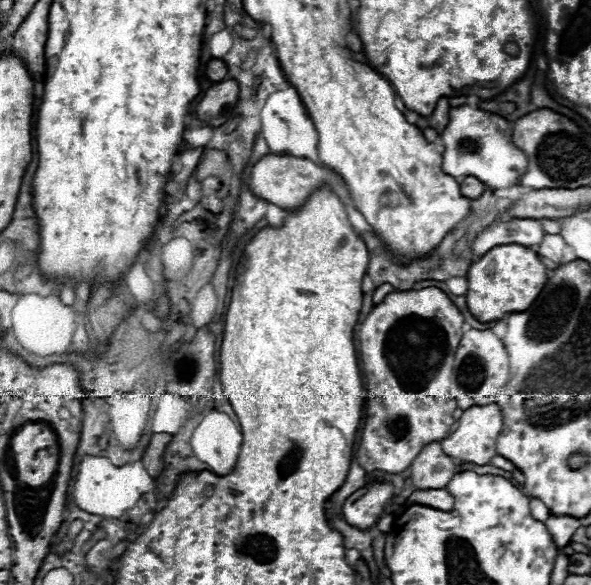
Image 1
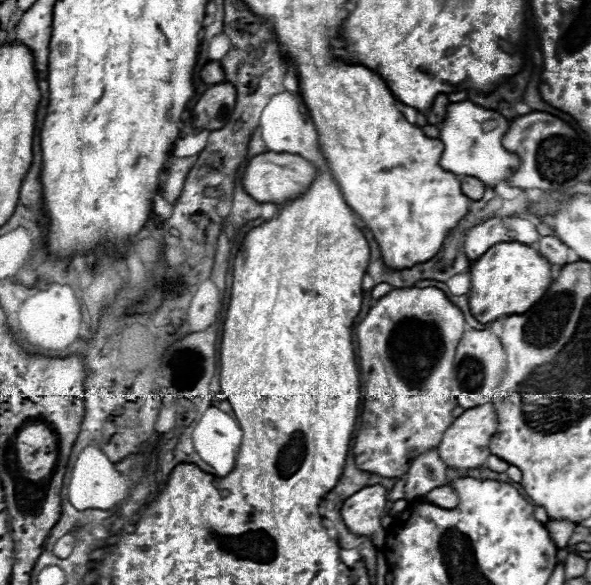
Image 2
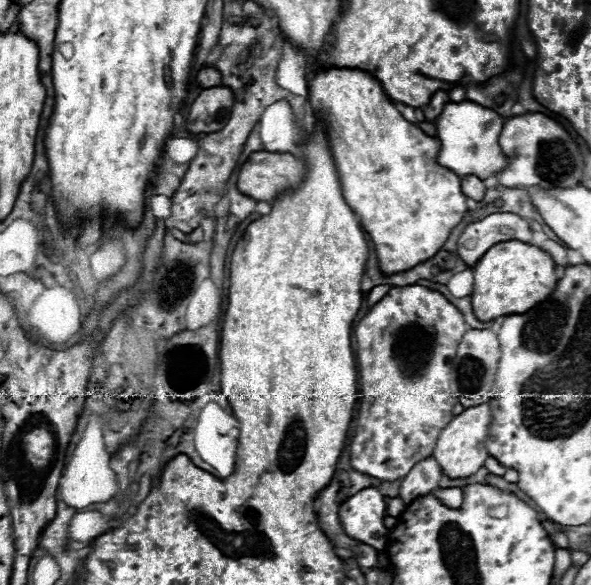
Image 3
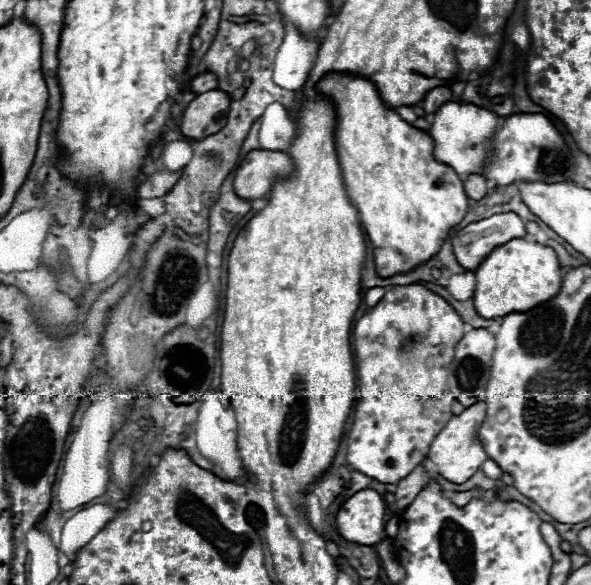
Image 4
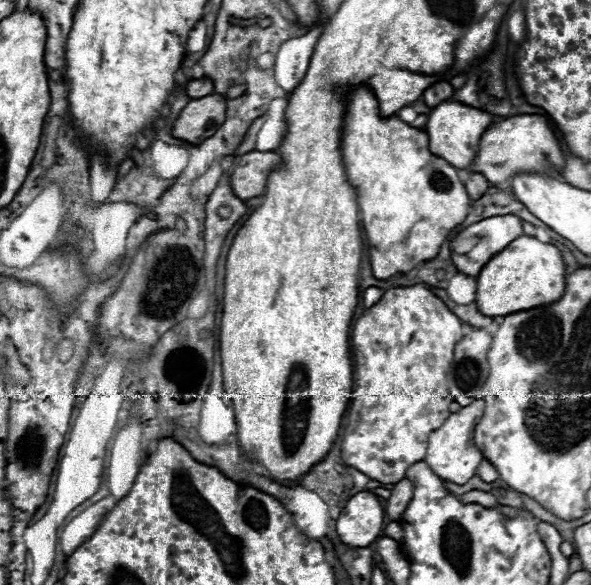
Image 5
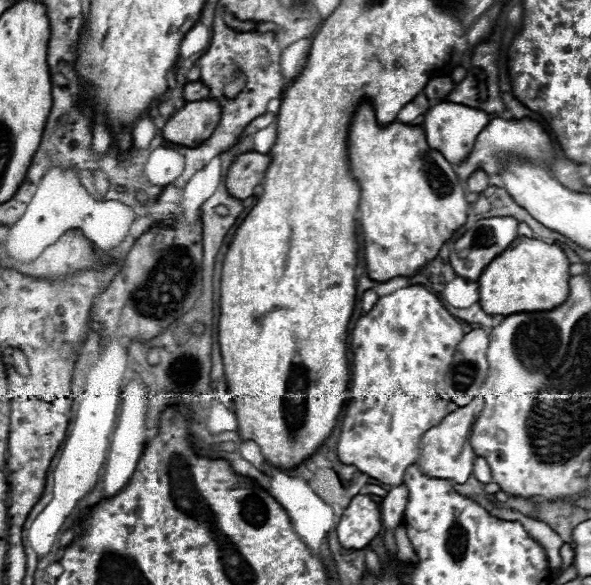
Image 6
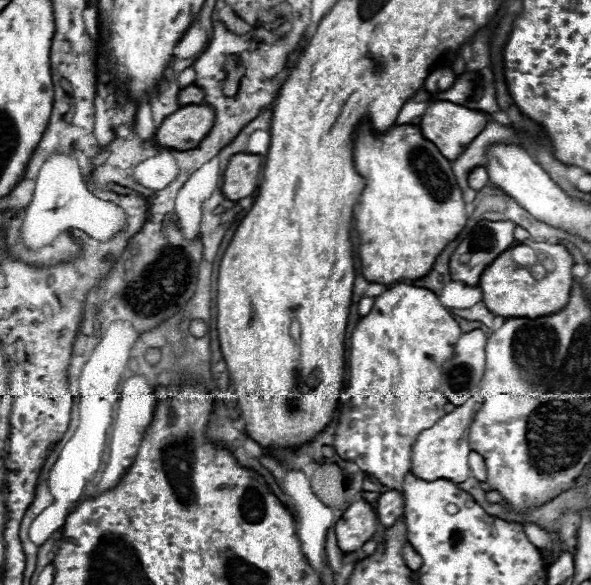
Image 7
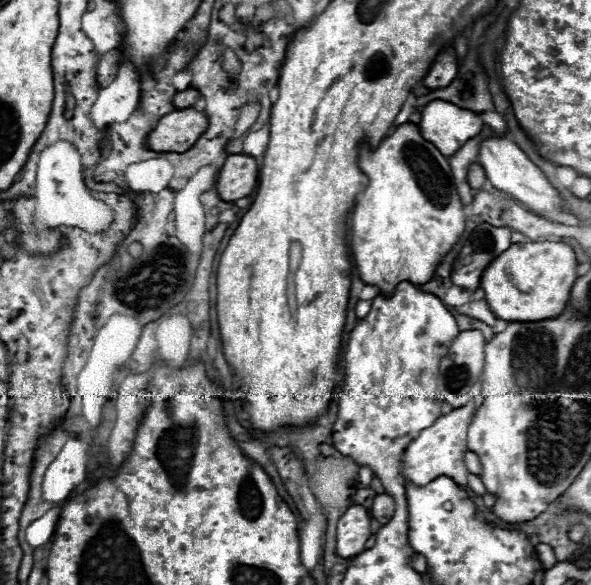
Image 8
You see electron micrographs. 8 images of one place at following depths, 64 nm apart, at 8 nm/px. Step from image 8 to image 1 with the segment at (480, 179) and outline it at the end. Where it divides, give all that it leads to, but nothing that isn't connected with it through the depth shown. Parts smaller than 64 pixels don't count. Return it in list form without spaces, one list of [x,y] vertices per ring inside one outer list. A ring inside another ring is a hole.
[[[468,176],[468,178],[464,178],[464,180],[460,182],[460,192],[462,192],[466,198],[474,200],[474,198],[480,198],[480,196],[482,196],[484,184],[482,184],[478,178]]]

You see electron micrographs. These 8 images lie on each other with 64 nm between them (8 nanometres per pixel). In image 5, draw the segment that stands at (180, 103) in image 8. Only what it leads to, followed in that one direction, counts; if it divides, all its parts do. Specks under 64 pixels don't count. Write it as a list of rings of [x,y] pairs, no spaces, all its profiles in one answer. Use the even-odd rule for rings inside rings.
[[[198,78],[198,80],[190,80],[188,86],[186,86],[186,94],[190,98],[202,98],[202,96],[208,96],[214,92],[214,84],[210,78]]]

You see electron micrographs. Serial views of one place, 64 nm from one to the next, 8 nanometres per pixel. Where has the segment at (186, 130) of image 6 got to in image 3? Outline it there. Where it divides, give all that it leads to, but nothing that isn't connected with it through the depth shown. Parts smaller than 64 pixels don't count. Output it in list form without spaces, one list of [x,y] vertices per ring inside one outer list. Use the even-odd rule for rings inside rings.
[[[226,86],[202,90],[188,114],[188,130],[194,134],[218,132],[226,126],[234,104],[234,92]]]

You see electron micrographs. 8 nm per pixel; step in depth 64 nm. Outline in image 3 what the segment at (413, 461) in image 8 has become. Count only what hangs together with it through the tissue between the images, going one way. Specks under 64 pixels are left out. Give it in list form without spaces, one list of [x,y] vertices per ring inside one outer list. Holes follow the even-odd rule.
[[[490,400],[487,401],[488,404],[466,408],[462,414],[454,416],[452,422],[438,436],[438,442],[436,442],[432,456],[438,460],[442,472],[448,474],[450,478],[466,478],[466,476],[474,474],[478,468],[484,466],[484,460],[490,456],[488,450],[484,450],[486,432],[490,428],[490,420],[492,420]]]

